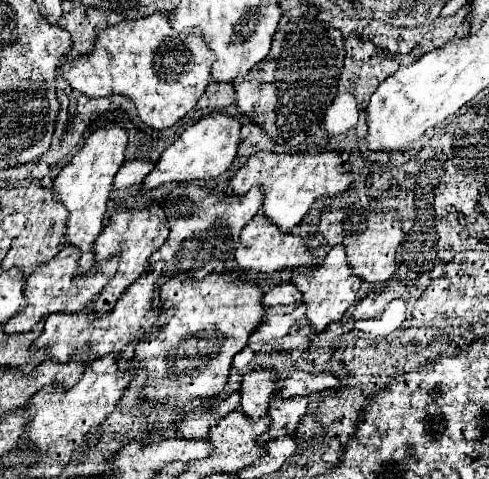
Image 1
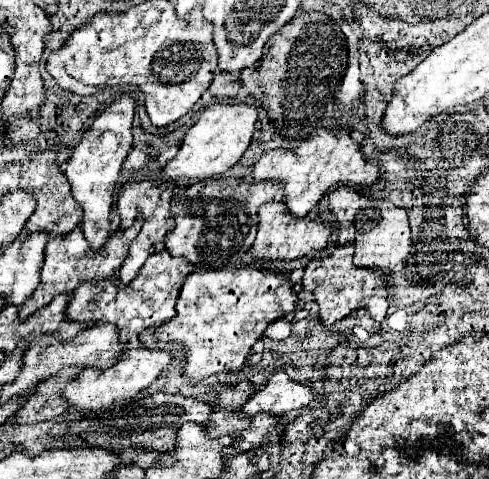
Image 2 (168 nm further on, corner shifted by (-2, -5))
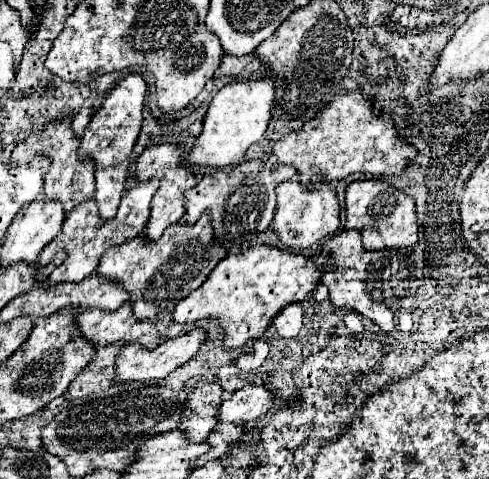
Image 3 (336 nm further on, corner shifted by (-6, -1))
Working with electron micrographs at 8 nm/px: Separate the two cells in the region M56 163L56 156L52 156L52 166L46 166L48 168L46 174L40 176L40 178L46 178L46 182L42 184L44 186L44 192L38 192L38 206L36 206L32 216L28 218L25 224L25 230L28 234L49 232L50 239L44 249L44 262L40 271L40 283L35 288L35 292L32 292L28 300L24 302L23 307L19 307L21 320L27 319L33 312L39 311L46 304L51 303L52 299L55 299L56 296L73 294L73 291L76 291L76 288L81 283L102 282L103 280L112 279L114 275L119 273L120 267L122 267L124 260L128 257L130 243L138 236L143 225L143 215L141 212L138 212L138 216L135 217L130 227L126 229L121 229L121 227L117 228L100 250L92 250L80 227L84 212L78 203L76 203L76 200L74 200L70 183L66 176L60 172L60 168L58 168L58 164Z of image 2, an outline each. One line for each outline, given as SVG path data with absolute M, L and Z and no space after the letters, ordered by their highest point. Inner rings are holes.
M52 156L52 166L46 166L46 174L42 174L40 178L46 178L44 192L38 192L38 206L36 206L32 216L30 216L25 224L27 233L49 232L49 237L64 236L71 232L73 228L81 225L81 219L84 212L76 203L72 196L70 183L66 176L60 172L58 164L56 164L56 156Z
M138 212L133 224L126 229L117 228L109 237L107 243L103 244L100 250L92 250L89 242L86 241L81 227L76 227L64 236L51 237L44 249L44 262L40 271L40 283L35 292L19 307L21 320L25 320L33 312L51 303L58 295L71 295L79 284L85 282L102 282L112 279L119 273L120 267L128 257L130 243L138 236L143 225L143 215Z

